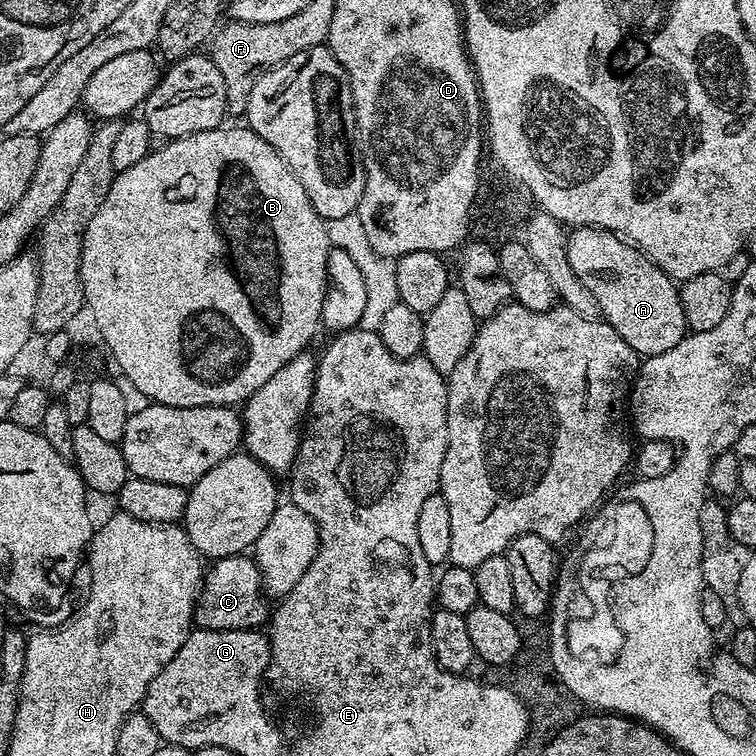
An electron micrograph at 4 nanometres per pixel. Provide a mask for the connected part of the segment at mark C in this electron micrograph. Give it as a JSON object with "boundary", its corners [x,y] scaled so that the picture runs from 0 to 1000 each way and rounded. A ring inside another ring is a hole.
{"boundary":[[[332,734],[279,742],[265,775],[257,820],[263,829],[278,833],[339,833],[356,824],[357,794],[349,780],[349,763]]]}

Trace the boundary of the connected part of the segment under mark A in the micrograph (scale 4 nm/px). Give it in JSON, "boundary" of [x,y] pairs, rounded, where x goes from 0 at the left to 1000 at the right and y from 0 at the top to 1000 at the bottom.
{"boundary":[[[758,300],[750,308],[750,315],[751,345],[754,352],[759,352],[759,362],[765,362],[770,378],[786,389],[792,417],[843,468],[856,474],[897,458],[897,452],[907,443],[907,430],[896,372],[886,369],[845,328],[800,302]]]}

